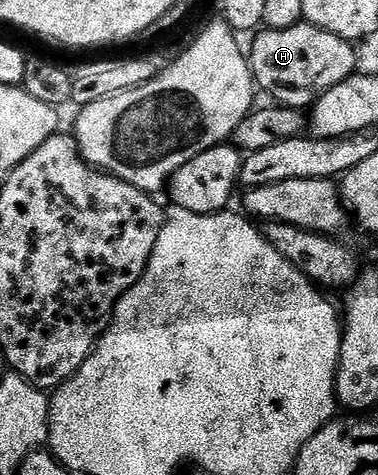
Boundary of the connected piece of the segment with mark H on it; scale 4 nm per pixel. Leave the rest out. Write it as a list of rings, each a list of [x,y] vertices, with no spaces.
[[[306,20],[293,28],[260,29],[249,46],[251,76],[260,91],[268,94],[268,99],[281,106],[310,108],[315,105],[329,88],[341,84],[356,73],[355,49],[333,32],[325,32]]]

